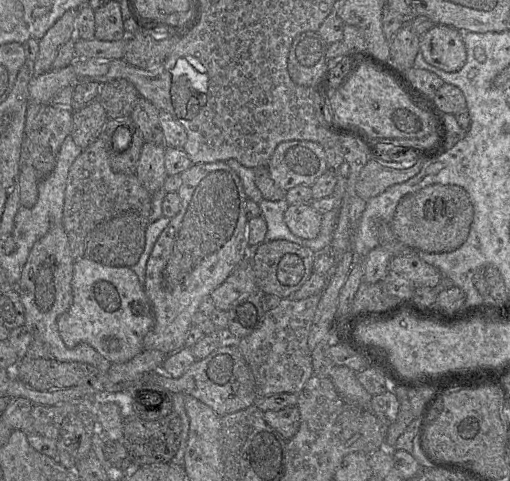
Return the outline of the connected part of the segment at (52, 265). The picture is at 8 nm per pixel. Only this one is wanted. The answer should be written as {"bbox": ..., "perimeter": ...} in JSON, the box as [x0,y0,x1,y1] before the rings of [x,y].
{"bbox":[18,225,112,372],"perimeter":[[[63,225],[50,228],[45,235],[34,243],[18,282],[18,292],[25,311],[24,325],[30,330],[33,337],[46,344],[50,358],[61,362],[91,364],[107,372],[109,365],[112,363],[105,360],[95,349],[83,343],[69,348],[65,345],[59,333],[57,319],[70,308],[73,301],[74,264],[75,260],[71,255],[68,236]]]}

